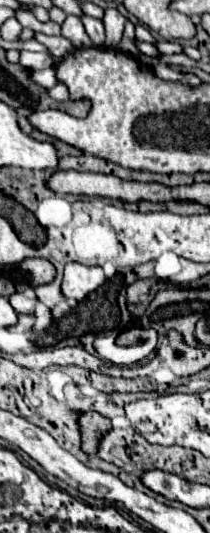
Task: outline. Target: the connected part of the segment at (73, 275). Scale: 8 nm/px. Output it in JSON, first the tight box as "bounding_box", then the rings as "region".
{"bounding_box":[62,263,106,301],"region":[[[68,263],[64,269],[64,281],[62,281],[62,293],[70,299],[82,301],[88,293],[98,289],[106,283],[104,269],[94,265],[82,265],[82,263]]]}

